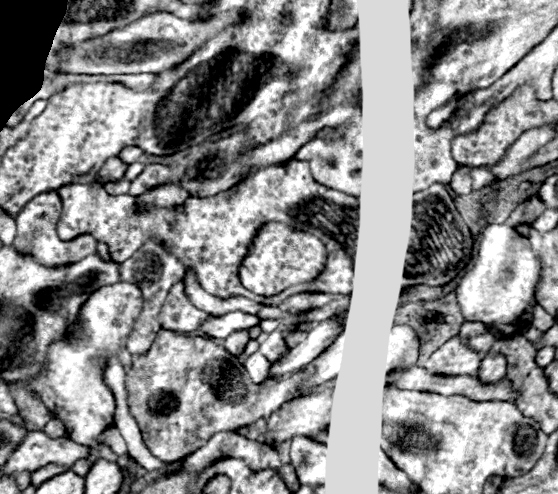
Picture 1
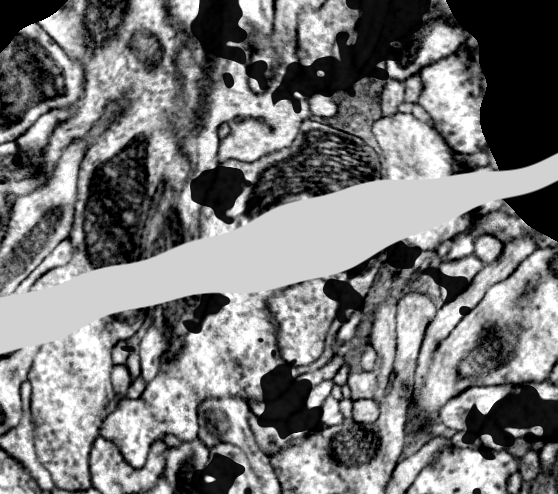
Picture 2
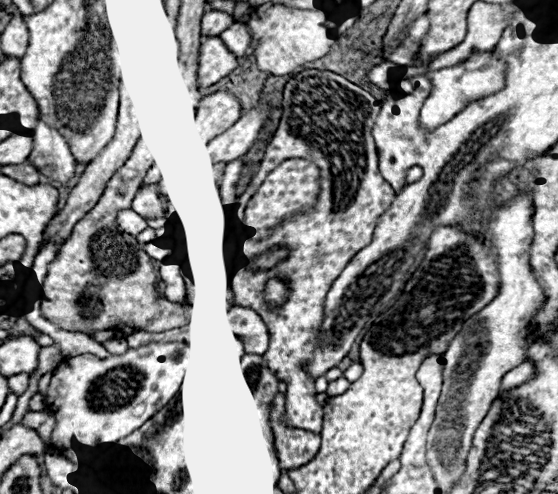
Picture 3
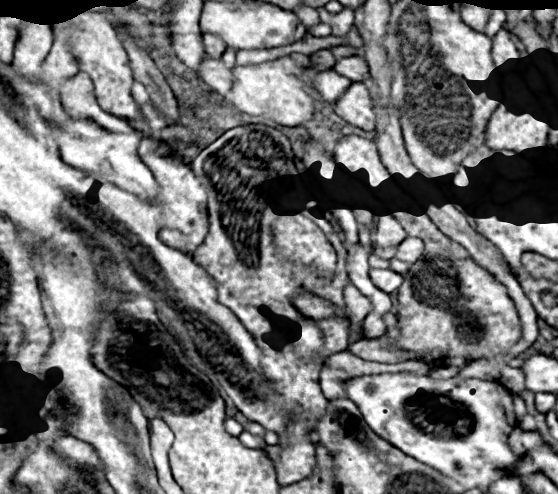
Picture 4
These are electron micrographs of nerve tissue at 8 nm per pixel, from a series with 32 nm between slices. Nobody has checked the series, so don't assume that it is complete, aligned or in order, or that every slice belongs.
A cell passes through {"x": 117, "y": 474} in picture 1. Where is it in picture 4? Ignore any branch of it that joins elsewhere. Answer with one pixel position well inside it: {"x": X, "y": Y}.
{"x": 542, "y": 375}

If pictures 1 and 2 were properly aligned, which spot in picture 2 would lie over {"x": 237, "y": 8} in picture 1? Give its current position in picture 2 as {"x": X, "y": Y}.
{"x": 71, "y": 147}

